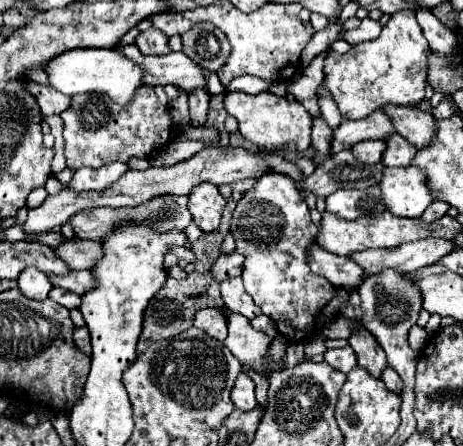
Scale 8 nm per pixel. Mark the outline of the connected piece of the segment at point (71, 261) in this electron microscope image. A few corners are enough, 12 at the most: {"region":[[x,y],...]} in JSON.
{"region":[[73,239],[53,251],[71,271],[97,263],[103,247],[97,241]]}

